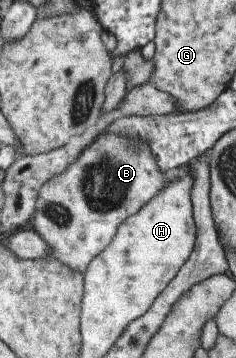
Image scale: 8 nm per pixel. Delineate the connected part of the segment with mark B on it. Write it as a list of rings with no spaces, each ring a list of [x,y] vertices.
[[[100,134],[80,153],[76,162],[70,164],[62,174],[50,178],[40,188],[29,226],[50,246],[50,256],[46,260],[62,262],[70,270],[82,272],[84,275],[90,260],[110,245],[122,222],[136,214],[156,194],[160,194],[162,188],[166,190],[170,180],[172,179],[166,179],[165,172],[158,168],[154,154],[144,140],[116,134]]]

